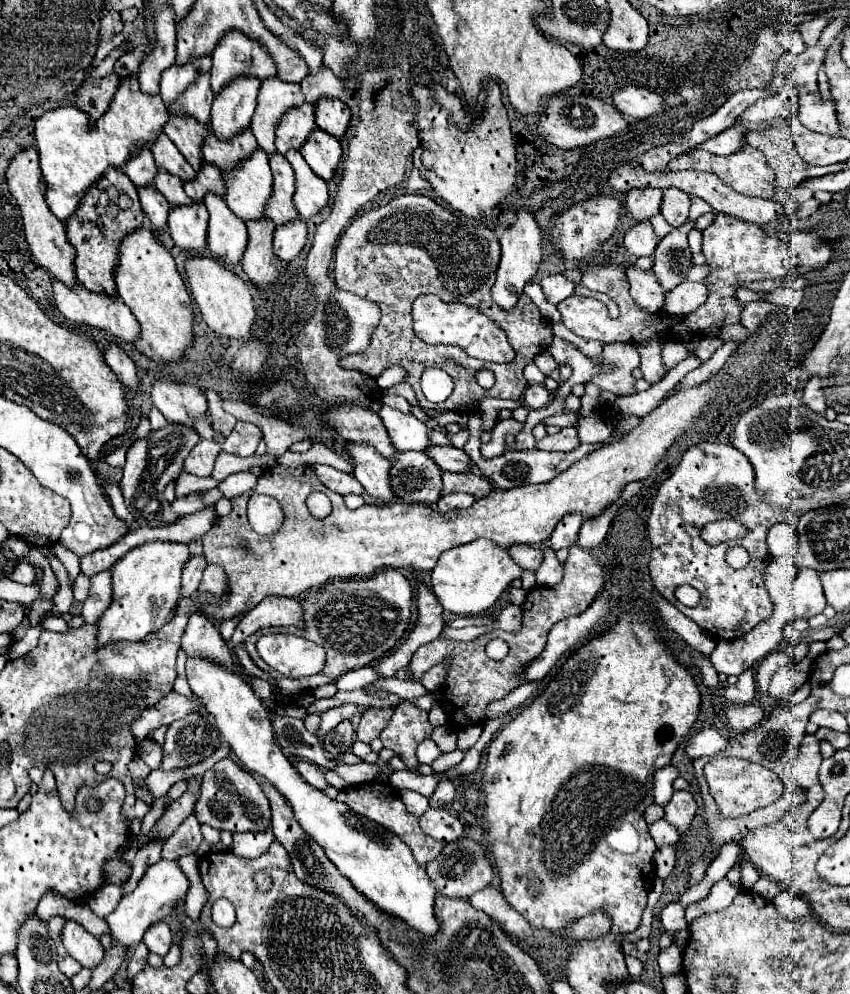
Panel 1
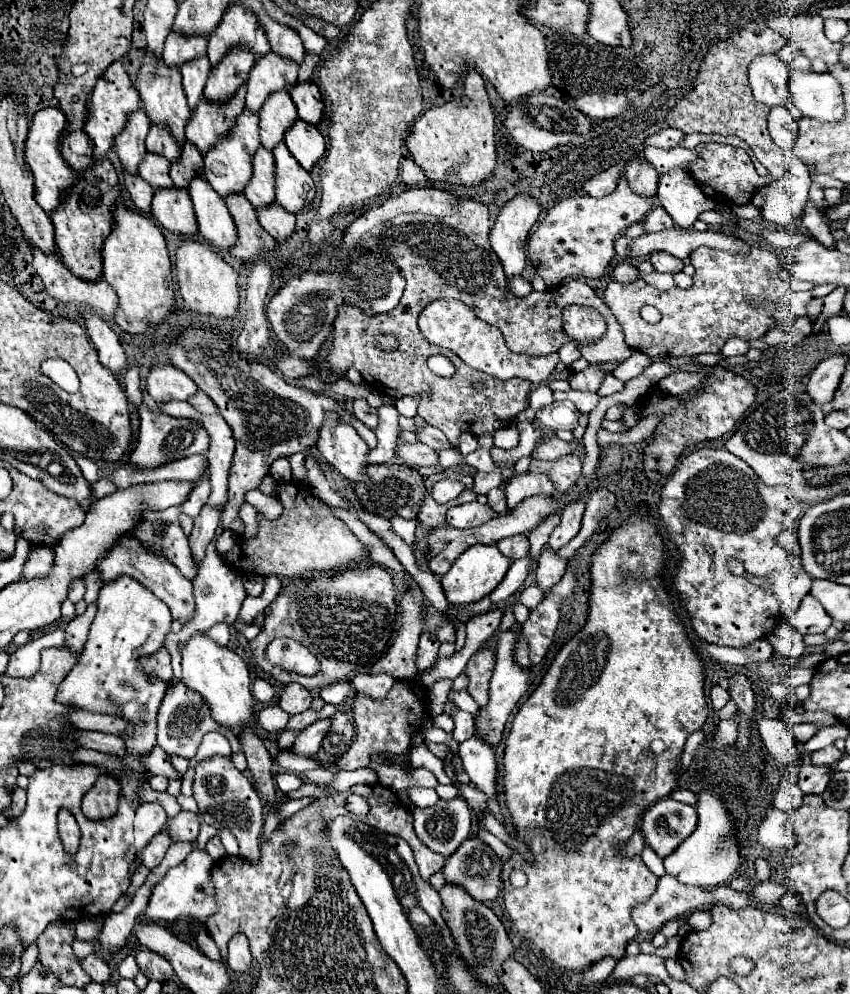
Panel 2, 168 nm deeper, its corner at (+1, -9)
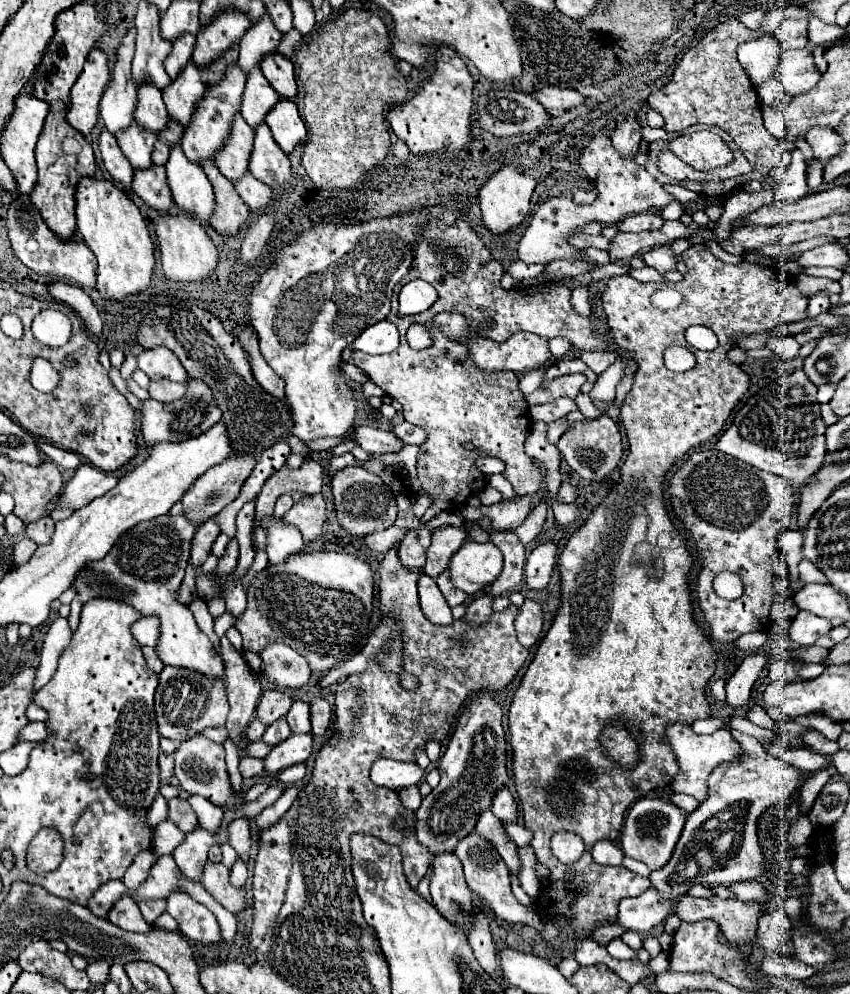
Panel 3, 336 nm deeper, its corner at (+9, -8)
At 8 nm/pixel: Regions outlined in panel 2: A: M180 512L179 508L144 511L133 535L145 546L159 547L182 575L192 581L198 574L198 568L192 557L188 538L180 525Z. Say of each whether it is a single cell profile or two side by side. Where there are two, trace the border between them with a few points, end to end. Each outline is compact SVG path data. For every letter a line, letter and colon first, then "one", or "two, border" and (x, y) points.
A: one

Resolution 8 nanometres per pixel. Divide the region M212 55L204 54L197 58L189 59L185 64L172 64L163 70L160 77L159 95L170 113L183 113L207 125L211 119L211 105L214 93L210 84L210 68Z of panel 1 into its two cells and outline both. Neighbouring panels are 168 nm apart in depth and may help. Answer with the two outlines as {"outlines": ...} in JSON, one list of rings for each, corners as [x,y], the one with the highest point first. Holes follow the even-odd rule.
{"outlines":[[[[204,54],[204,56],[189,59],[185,64],[172,64],[168,69],[163,70],[160,77],[159,95],[164,104],[167,107],[174,105],[196,76],[210,71],[211,67],[212,55]]],[[[210,71],[199,73],[182,97],[174,105],[169,105],[170,113],[183,113],[207,125],[211,119],[211,105],[214,93],[210,84]]]]}

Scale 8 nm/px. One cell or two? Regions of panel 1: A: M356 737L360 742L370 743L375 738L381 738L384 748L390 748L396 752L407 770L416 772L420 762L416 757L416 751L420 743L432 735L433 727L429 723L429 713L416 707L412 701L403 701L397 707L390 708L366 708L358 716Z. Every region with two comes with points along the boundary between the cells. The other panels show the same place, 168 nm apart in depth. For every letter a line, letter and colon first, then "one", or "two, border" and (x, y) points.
A: two, border (394, 707), (387, 725), (379, 734), (380, 736)

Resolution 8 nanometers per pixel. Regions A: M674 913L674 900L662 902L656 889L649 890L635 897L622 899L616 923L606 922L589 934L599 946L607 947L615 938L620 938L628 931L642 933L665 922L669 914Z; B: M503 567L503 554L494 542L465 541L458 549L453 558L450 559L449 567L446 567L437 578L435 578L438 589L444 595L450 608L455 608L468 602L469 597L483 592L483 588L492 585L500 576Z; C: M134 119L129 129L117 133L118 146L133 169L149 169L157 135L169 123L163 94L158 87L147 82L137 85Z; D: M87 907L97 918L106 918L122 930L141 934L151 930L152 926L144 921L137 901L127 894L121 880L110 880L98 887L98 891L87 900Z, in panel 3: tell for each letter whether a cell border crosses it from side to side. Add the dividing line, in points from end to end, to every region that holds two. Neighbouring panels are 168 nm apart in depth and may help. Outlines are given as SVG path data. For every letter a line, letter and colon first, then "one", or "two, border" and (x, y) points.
A: one
B: two, border (449, 567), (450, 581), (468, 597)
C: two, border (135, 120), (141, 127), (149, 129), (156, 135)
D: two, border (126, 893), (109, 908), (106, 917)

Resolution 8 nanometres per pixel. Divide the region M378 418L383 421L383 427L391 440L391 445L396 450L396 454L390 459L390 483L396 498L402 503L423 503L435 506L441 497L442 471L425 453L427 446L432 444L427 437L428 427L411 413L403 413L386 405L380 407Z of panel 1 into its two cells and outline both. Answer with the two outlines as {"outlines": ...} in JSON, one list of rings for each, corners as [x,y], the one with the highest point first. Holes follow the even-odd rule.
{"outlines":[[[[382,405],[378,418],[383,421],[383,427],[396,452],[425,451],[432,444],[427,437],[428,427],[411,413]]],[[[425,451],[396,452],[390,461],[390,483],[398,501],[436,505],[441,497],[442,471]]]]}

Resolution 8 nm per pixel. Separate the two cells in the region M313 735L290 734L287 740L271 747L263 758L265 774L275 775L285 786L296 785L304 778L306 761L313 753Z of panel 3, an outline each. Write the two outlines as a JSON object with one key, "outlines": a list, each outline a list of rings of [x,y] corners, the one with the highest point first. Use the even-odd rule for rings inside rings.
{"outlines":[[[[311,733],[290,734],[287,740],[271,747],[270,753],[263,758],[265,774],[277,776],[289,766],[305,763],[314,752],[312,744]]],[[[306,763],[294,764],[282,770],[276,777],[284,783],[285,786],[296,785],[304,778],[307,770]]]]}

